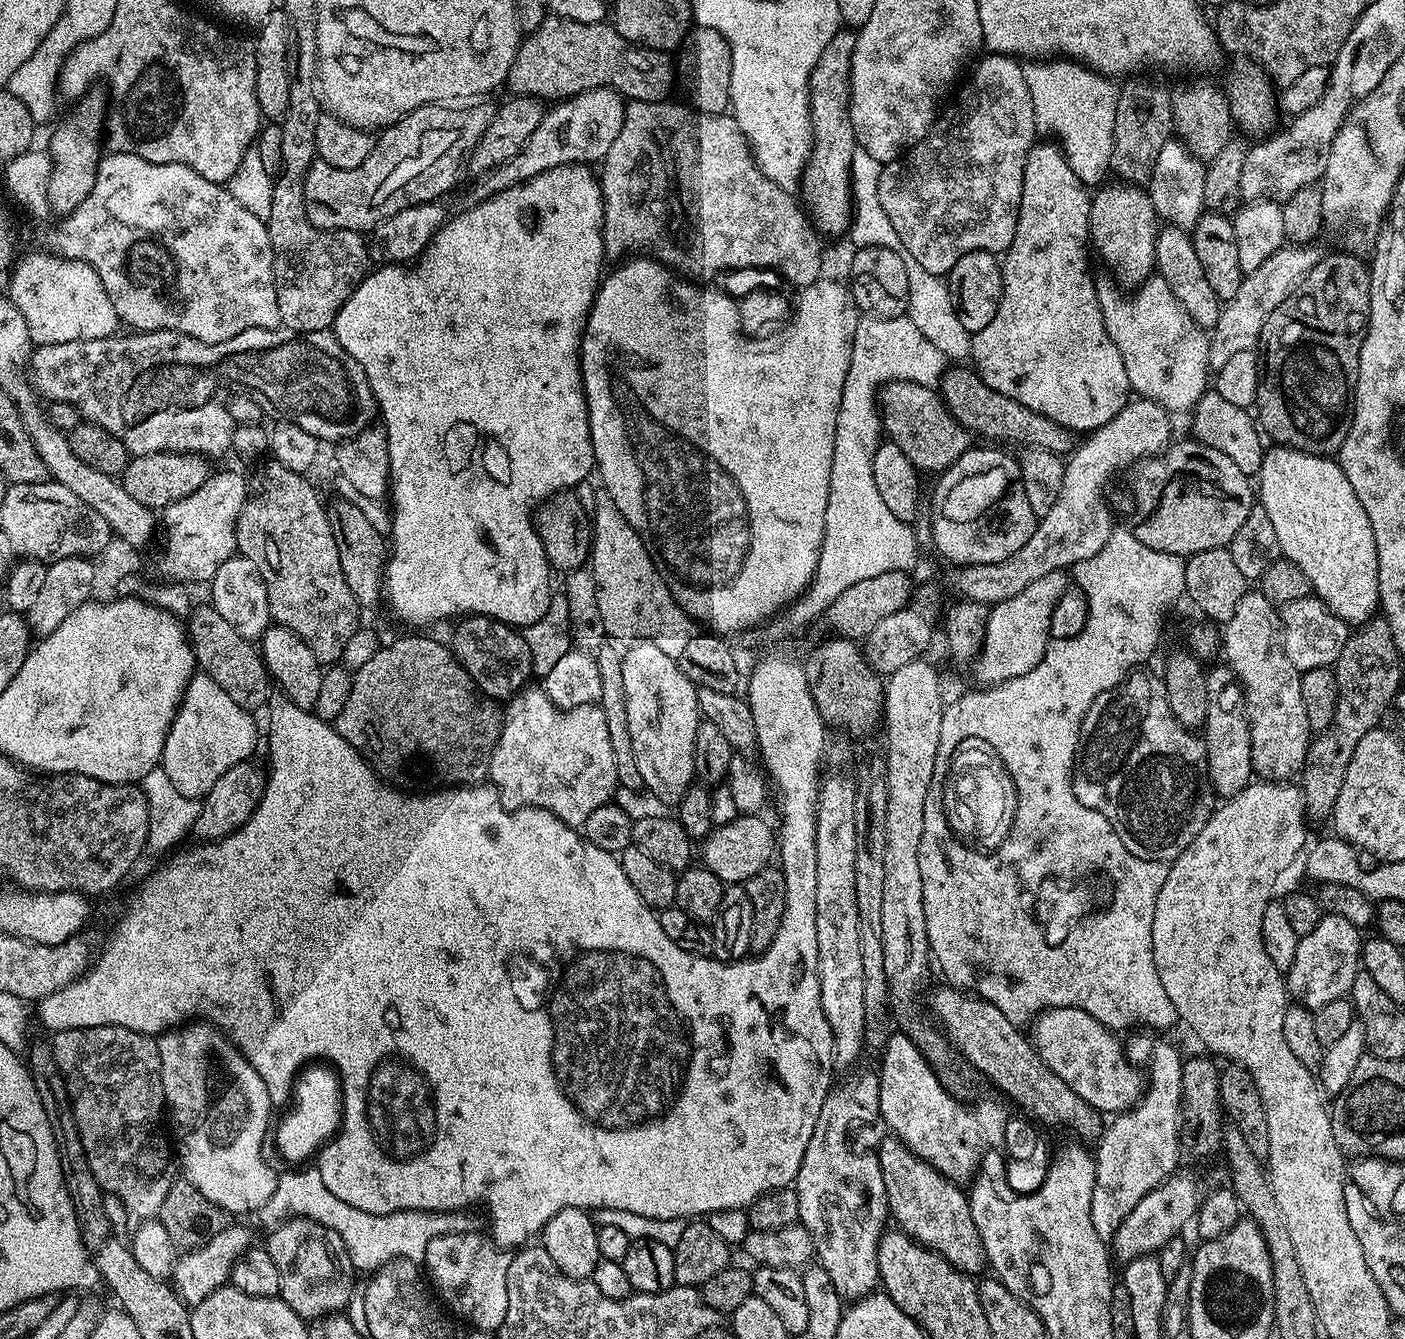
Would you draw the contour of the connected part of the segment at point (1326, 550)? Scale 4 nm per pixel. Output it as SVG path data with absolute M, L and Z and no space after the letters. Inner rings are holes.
M1272 446L1264 453L1264 461L1258 473L1260 488L1258 484L1258 504L1266 510L1270 523L1278 533L1278 546L1280 547L1283 559L1294 562L1302 574L1306 574L1311 591L1316 599L1321 600L1331 612L1338 618L1342 618L1349 626L1359 626L1366 623L1377 615L1380 607L1380 591L1378 590L1378 550L1374 542L1374 530L1370 526L1370 518L1366 518L1366 510L1362 510L1362 502L1358 502L1358 494L1354 494L1354 486L1350 486L1350 478L1340 469L1335 459L1326 456L1311 456L1308 452L1294 452L1283 446Z

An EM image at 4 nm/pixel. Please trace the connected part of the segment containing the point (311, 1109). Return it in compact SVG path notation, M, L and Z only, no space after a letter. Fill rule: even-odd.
M312 1064L298 1075L293 1087L292 1110L277 1123L278 1150L285 1163L299 1165L305 1163L339 1131L343 1123L343 1089L337 1073L328 1066Z

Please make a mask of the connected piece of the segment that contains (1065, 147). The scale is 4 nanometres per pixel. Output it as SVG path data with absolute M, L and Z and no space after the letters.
M1067 58L1028 62L1023 65L1023 70L1030 98L1034 102L1037 129L1041 133L1049 132L1052 135L1049 137L1059 138L1060 150L1066 162L1070 162L1070 170L1078 174L1085 186L1103 185L1106 180L1104 171L1109 171L1114 150L1117 85L1088 65Z

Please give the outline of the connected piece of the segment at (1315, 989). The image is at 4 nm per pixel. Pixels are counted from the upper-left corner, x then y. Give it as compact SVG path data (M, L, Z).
M1321 915L1318 926L1300 937L1298 954L1294 954L1294 962L1286 970L1286 988L1291 999L1313 1010L1326 1006L1326 1002L1345 999L1352 991L1354 978L1362 970L1361 947L1361 929L1355 928L1344 916Z

